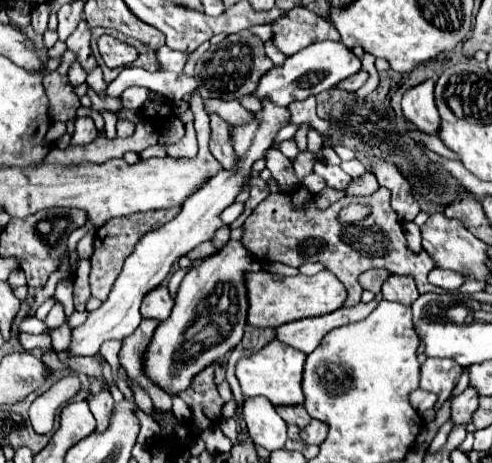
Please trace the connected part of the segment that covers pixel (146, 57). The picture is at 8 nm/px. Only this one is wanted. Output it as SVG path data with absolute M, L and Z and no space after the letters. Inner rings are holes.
M139 47L139 57L137 61L133 63L135 67L141 67L141 69L149 69L149 71L155 71L157 69L157 61L155 61L155 53L147 47Z

